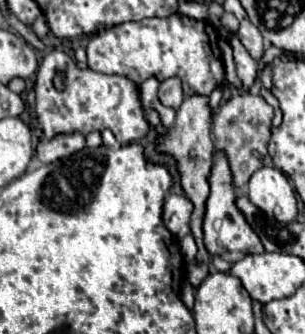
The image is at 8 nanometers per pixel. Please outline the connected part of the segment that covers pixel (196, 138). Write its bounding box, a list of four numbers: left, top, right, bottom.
[155,95,213,289]

